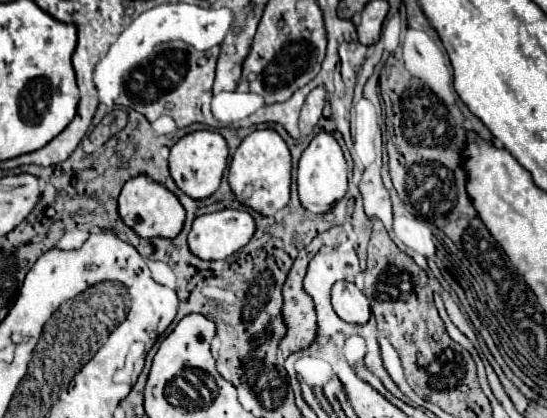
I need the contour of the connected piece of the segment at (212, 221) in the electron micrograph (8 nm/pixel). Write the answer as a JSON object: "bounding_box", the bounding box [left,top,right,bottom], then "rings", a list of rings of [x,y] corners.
{"bounding_box":[189,208,257,260],"rings":[[[223,208],[219,212],[203,214],[195,218],[193,228],[189,232],[189,248],[201,260],[221,260],[231,256],[235,250],[247,246],[247,242],[251,242],[251,238],[255,236],[255,230],[257,230],[257,224],[247,210]]]}

